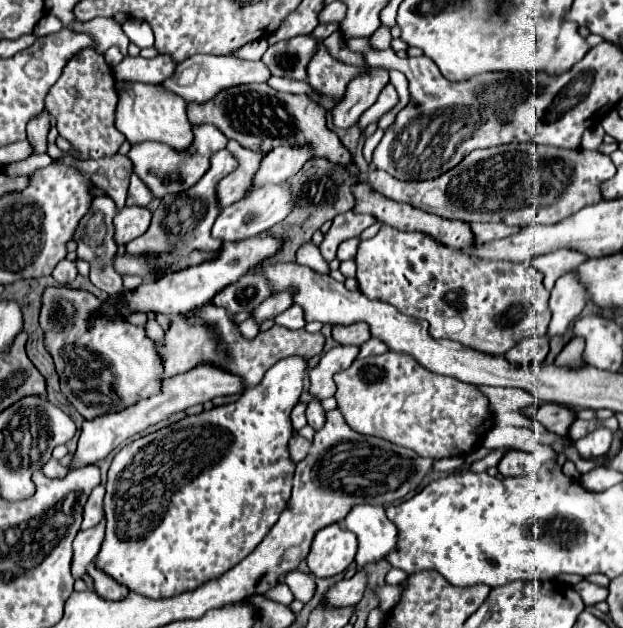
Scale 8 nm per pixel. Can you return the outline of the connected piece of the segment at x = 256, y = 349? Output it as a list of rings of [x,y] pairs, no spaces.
[[[212,303],[198,307],[194,311],[192,319],[174,315],[170,319],[168,331],[164,331],[164,341],[156,343],[158,357],[162,359],[162,365],[164,365],[162,379],[170,379],[174,375],[186,373],[198,365],[214,365],[222,371],[238,375],[246,387],[258,385],[262,381],[262,377],[266,375],[266,371],[280,359],[298,355],[308,361],[310,357],[322,353],[322,349],[324,349],[322,333],[308,333],[306,329],[290,331],[280,325],[260,331],[254,339],[244,339],[238,325],[232,319],[232,315]]]

